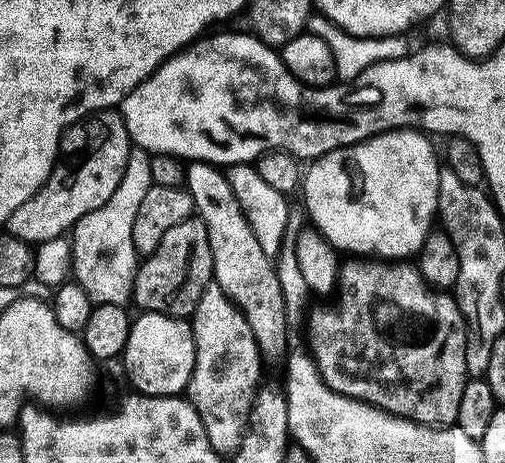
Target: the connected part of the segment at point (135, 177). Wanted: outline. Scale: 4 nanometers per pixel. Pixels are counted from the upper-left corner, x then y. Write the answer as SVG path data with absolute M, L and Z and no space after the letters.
M134 146L121 183L117 185L113 195L101 207L79 219L71 231L72 274L74 280L89 295L92 304L113 303L124 306L134 294L137 254L133 247L132 227L145 192L154 184L151 158L146 149Z

